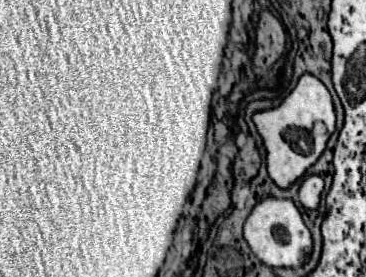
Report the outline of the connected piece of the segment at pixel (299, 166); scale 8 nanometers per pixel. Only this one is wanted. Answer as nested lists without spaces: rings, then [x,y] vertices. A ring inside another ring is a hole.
[[[304,75],[300,77],[294,91],[282,101],[280,107],[264,113],[256,113],[254,123],[268,151],[268,157],[266,157],[268,175],[280,189],[288,189],[294,181],[302,179],[304,173],[324,153],[326,143],[336,129],[336,111],[334,111],[332,97],[328,89],[322,85],[322,81],[318,81],[314,75]],[[318,123],[324,127],[322,133],[316,131]]]

